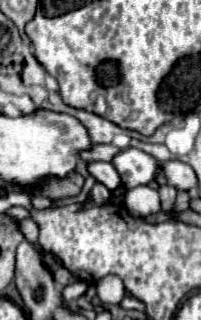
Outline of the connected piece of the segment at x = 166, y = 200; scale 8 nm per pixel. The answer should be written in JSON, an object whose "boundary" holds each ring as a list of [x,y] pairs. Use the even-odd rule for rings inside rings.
{"boundary":[[[163,185],[163,187],[159,189],[159,193],[161,193],[161,205],[163,205],[163,209],[169,211],[169,209],[173,207],[173,203],[175,203],[175,195],[177,195],[175,187],[171,187],[171,185]]]}

